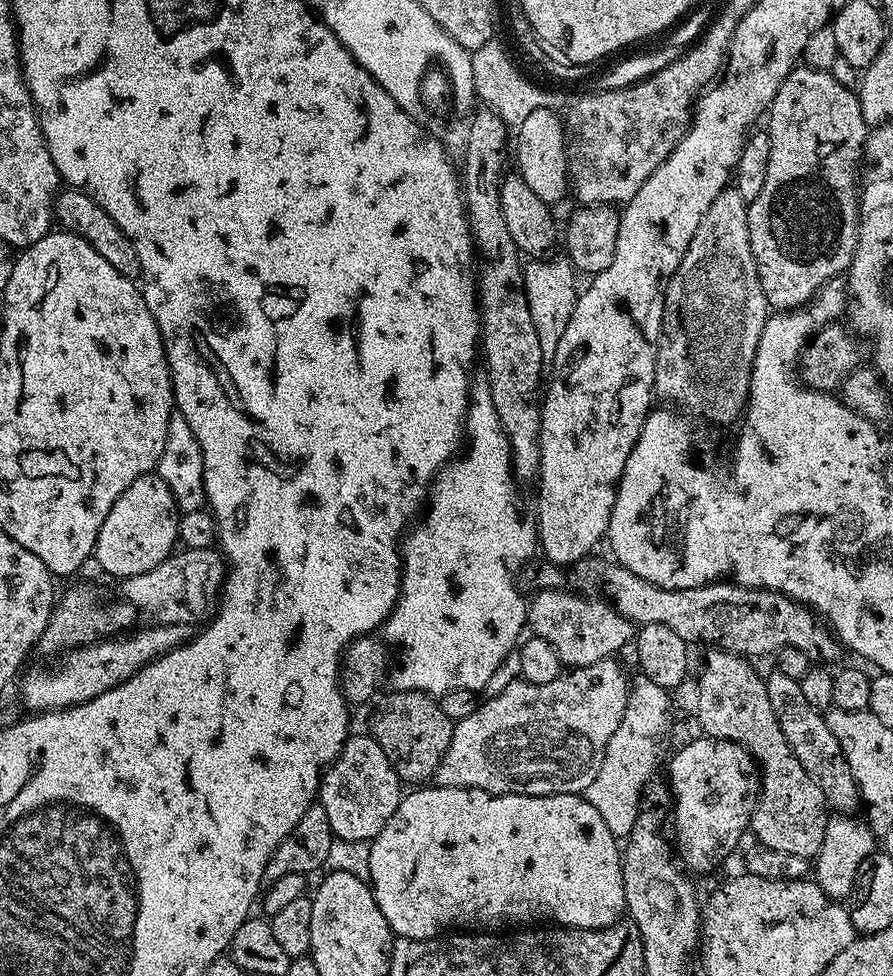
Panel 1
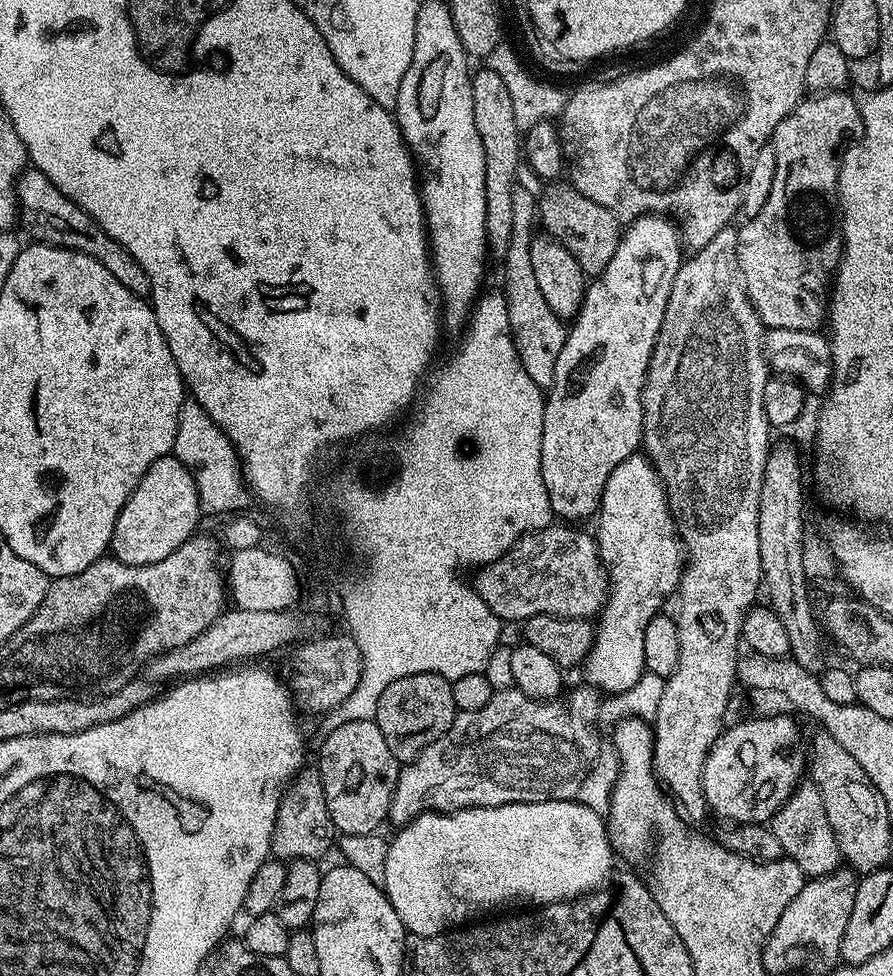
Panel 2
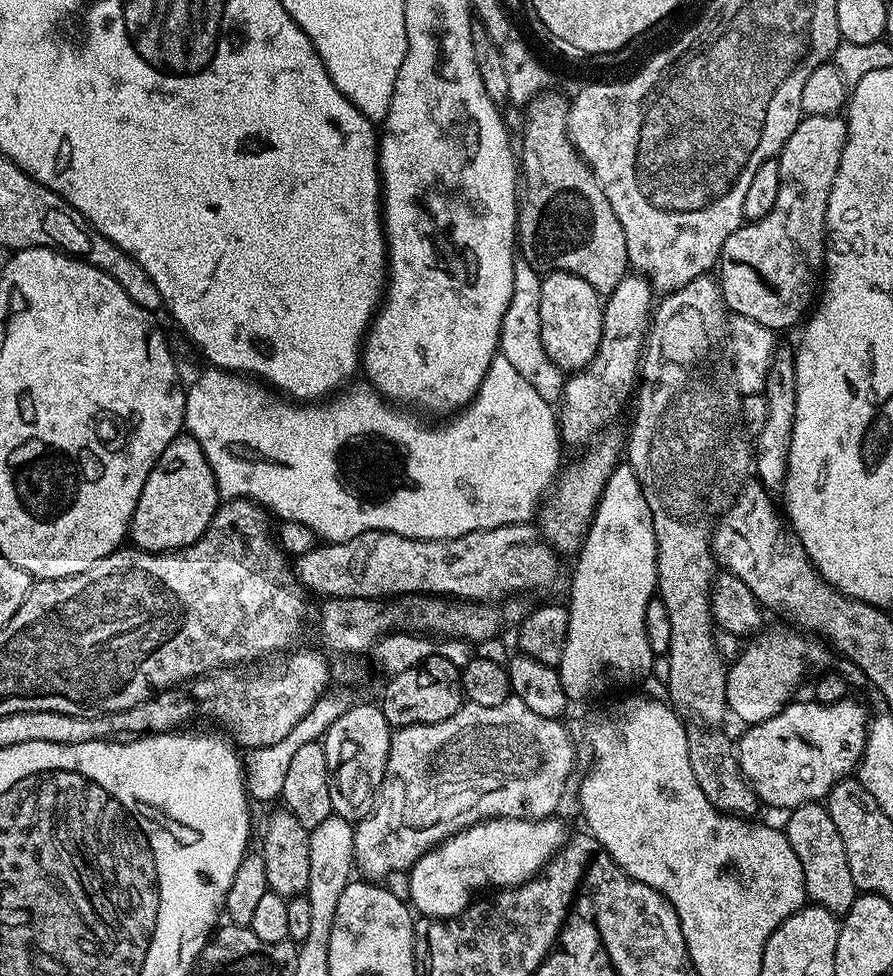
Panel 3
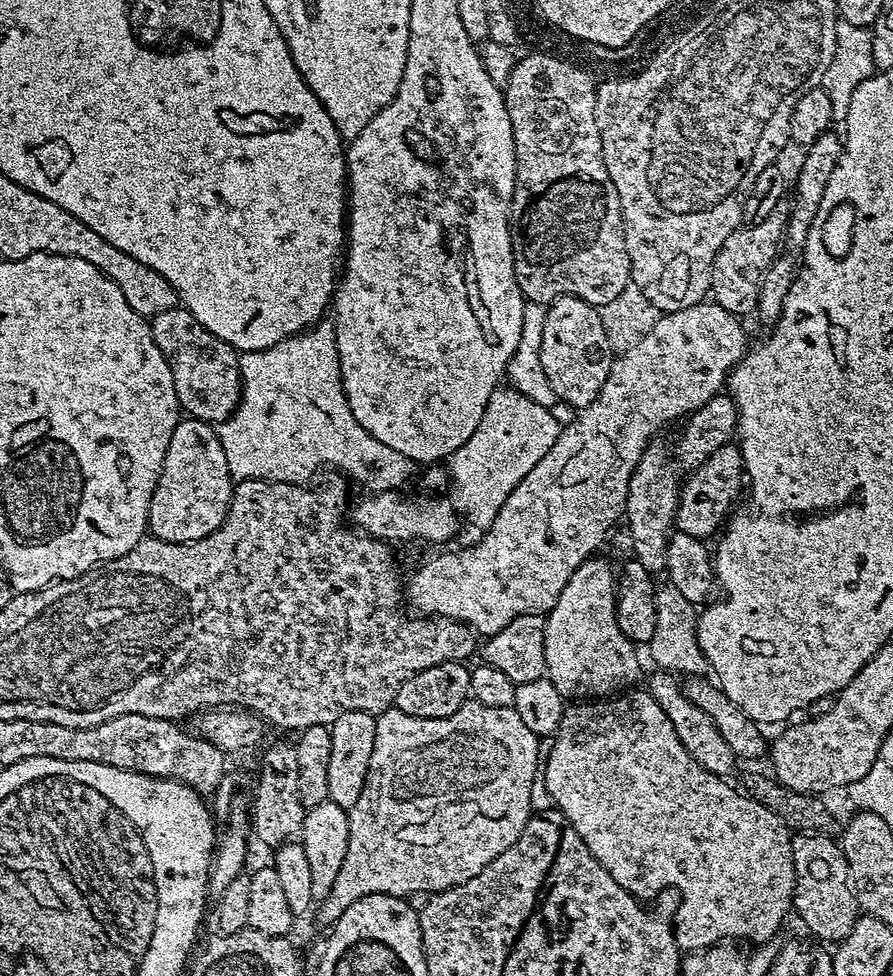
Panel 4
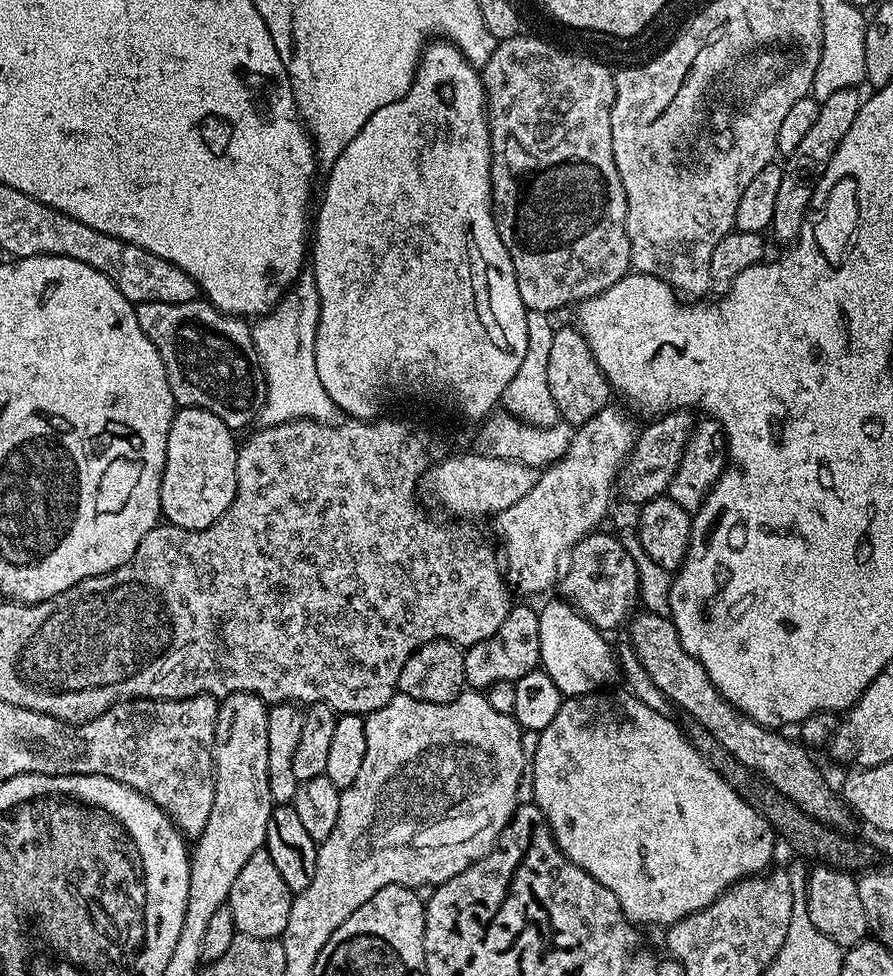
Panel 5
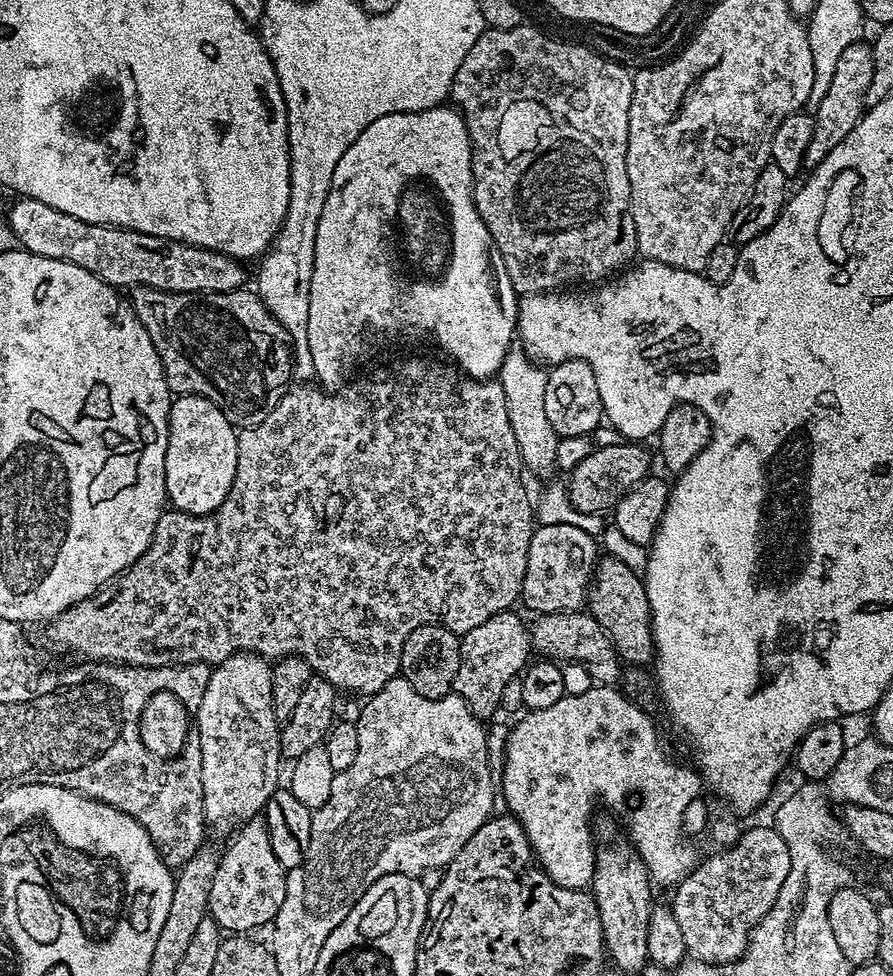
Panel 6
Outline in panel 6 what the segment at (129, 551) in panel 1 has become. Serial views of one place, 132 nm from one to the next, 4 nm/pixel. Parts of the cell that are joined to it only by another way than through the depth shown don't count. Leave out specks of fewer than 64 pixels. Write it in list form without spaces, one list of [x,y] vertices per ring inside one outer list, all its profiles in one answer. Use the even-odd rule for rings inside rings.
[[[177,395],[173,399],[168,415],[164,477],[166,500],[175,511],[205,516],[222,506],[238,470],[237,435],[237,429],[214,402],[201,396]]]

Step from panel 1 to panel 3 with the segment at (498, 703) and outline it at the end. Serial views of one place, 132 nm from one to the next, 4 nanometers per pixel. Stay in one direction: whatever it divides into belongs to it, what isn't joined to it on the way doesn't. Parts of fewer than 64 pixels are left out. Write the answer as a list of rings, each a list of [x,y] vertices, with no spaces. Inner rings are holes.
[[[509,696],[502,706],[478,706],[467,702],[461,704],[460,709],[450,718],[433,724],[415,724],[405,728],[395,729],[390,742],[390,754],[386,758],[386,770],[384,781],[376,792],[376,800],[372,803],[372,813],[366,819],[355,825],[354,854],[356,855],[355,867],[361,877],[372,882],[383,881],[391,872],[403,872],[412,867],[416,860],[426,855],[436,845],[448,840],[451,836],[458,835],[465,828],[474,824],[482,823],[484,820],[498,819],[522,819],[522,820],[544,820],[551,817],[558,806],[558,798],[566,794],[564,788],[568,784],[568,775],[576,764],[576,748],[572,745],[572,736],[563,728],[560,720],[542,718],[542,714],[534,714],[526,702],[522,702],[517,696]]]

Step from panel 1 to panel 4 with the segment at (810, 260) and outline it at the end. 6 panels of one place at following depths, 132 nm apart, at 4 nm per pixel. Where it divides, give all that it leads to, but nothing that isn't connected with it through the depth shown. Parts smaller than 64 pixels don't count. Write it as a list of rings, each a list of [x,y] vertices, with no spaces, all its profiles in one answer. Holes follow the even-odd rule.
[[[787,203],[774,206],[774,211],[763,222],[741,226],[734,234],[730,234],[730,238],[726,238],[726,242],[722,242],[722,250],[718,250],[712,267],[710,296],[715,304],[741,318],[747,317],[747,312],[751,313],[755,309],[764,271],[781,251],[784,227],[788,225],[788,210]]]

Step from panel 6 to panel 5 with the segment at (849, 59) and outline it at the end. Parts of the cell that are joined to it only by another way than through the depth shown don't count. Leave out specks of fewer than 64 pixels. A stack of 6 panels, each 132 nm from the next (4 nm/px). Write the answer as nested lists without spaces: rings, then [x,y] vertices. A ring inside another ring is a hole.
[[[856,88],[838,90],[830,94],[830,98],[820,101],[818,118],[814,121],[814,127],[802,138],[798,150],[787,157],[782,164],[782,183],[778,186],[778,198],[774,202],[774,218],[772,219],[771,235],[776,235],[776,240],[783,246],[795,244],[800,237],[800,231],[804,225],[805,217],[810,212],[810,198],[814,198],[814,190],[821,187],[825,179],[826,166],[830,158],[838,150],[842,138],[846,138],[850,126],[854,126],[854,118],[858,118],[858,110],[862,103]]]

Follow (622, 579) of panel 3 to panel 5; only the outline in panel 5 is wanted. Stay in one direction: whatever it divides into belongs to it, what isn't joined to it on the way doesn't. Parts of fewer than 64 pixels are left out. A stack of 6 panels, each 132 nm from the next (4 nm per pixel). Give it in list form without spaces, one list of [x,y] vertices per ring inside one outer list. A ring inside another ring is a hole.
[[[555,598],[545,608],[539,609],[538,638],[540,639],[540,664],[542,671],[554,678],[554,686],[558,686],[561,697],[591,696],[609,687],[612,679],[618,676],[618,656],[608,645],[609,637],[589,622],[581,612],[576,611],[567,600]]]

